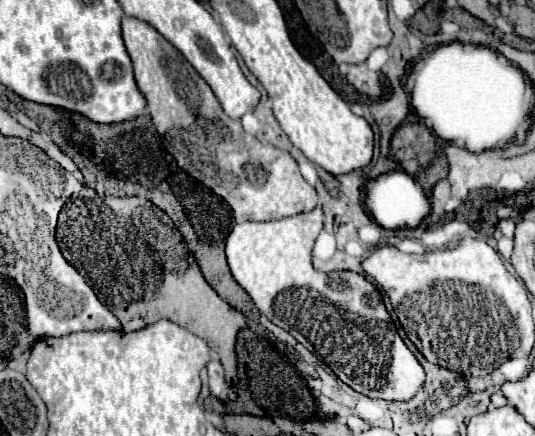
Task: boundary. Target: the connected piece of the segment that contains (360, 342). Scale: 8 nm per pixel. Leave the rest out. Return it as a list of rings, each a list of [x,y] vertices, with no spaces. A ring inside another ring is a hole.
[[[315,207],[309,213],[299,213],[267,223],[239,223],[227,237],[225,253],[235,281],[247,291],[261,315],[289,331],[301,345],[315,353],[331,371],[357,393],[385,401],[409,401],[425,381],[425,369],[409,351],[397,333],[391,315],[383,305],[383,297],[373,283],[353,271],[321,273],[311,263],[311,251],[317,235],[323,229],[323,209]]]

